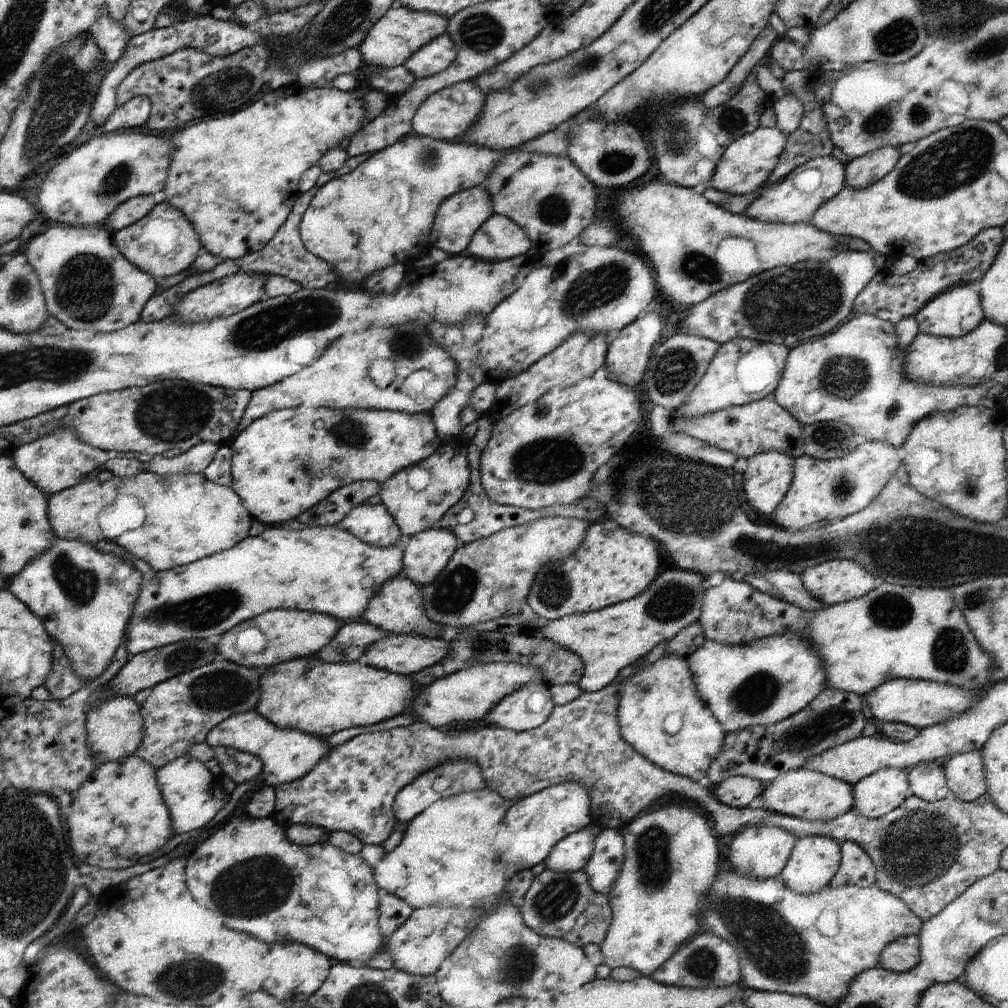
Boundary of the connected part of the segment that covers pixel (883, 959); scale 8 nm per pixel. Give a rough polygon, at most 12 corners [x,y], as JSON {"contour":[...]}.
{"contour":[[918,937],[896,938],[879,965],[905,973],[920,962]]}

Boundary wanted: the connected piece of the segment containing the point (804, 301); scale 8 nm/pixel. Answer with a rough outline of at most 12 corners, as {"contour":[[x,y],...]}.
{"contour":[[877,256],[774,267],[692,305],[684,331],[793,348],[853,315]]}

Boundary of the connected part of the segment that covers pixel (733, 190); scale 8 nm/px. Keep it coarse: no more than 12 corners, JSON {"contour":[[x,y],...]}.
{"contour":[[758,127],[724,150],[704,187],[748,196],[766,184],[786,134]]}

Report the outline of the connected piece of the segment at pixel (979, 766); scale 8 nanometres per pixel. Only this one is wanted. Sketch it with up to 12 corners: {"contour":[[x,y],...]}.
{"contour":[[979,750],[947,759],[951,796],[972,802],[986,793]]}

